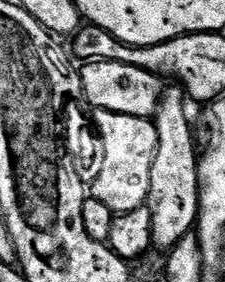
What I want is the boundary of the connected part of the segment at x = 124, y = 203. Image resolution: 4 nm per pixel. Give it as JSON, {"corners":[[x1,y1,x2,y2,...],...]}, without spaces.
{"corners":[[76,106,66,110,69,121,66,134,70,140,68,148,76,162,74,172,85,191,94,191,93,198,119,215,141,209,148,201,150,190,150,166,155,158,159,134,157,125,151,120,135,115,120,116,114,113,101,115,96,129,86,126,86,118]]}

